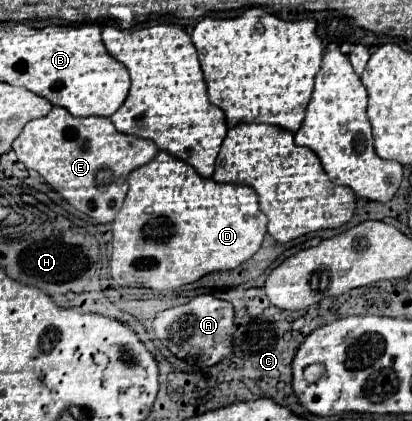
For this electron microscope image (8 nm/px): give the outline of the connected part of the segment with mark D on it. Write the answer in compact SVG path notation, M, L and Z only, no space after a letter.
M160 150L154 160L150 160L148 164L132 170L132 174L128 174L128 186L130 188L128 188L128 194L124 198L124 204L122 204L120 212L116 214L116 218L112 222L112 234L114 234L114 238L112 238L112 260L110 260L110 270L112 272L110 272L110 276L112 276L112 280L118 286L146 286L146 288L152 288L152 290L158 290L158 292L166 294L166 290L176 290L182 284L196 282L198 278L202 278L208 272L232 270L236 266L240 266L242 262L246 262L250 256L254 256L258 252L258 248L260 248L260 244L264 240L264 234L266 234L266 216L258 208L256 192L250 186L232 184L232 182L220 184L220 182L214 182L212 178L202 178L190 164L174 158L170 152Z

